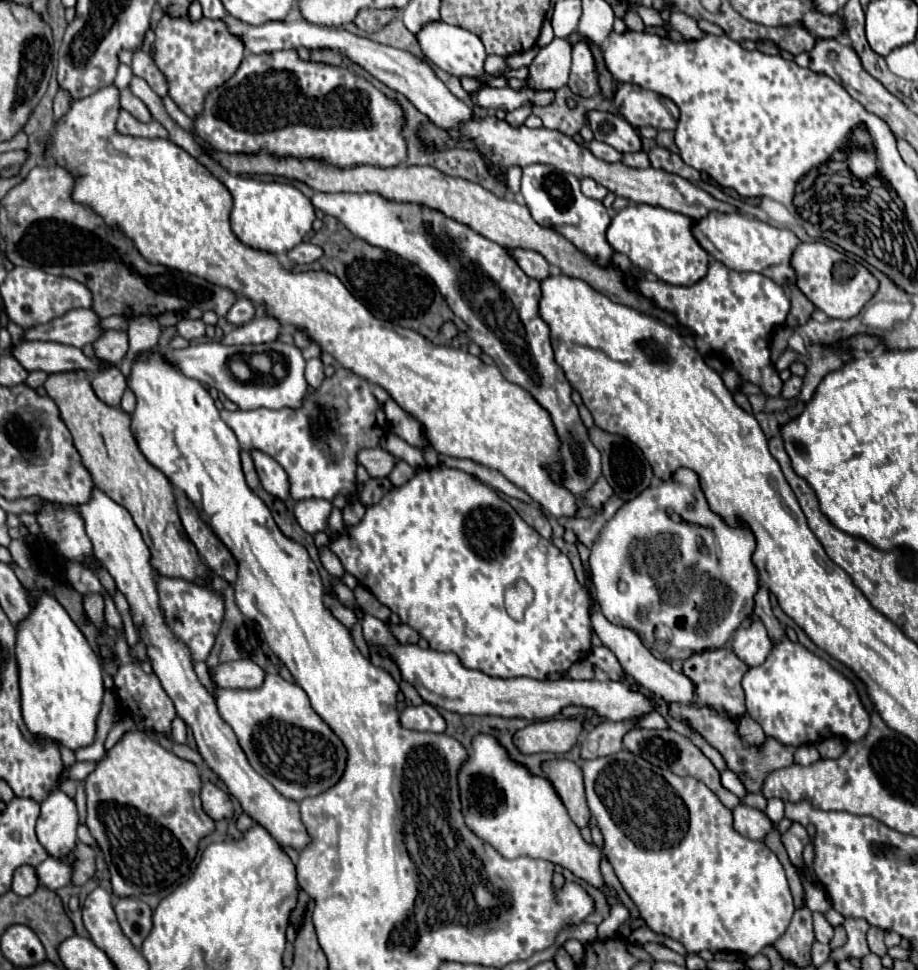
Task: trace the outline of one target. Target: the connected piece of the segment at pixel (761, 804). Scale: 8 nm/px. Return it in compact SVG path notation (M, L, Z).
M747 793L741 803L749 805L749 807L755 807L755 809L761 809L761 811L767 807L767 799L761 793Z

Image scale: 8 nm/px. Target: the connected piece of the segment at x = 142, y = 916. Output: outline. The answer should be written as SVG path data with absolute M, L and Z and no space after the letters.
M123 897L115 905L117 921L123 935L139 949L151 933L151 907L135 897Z

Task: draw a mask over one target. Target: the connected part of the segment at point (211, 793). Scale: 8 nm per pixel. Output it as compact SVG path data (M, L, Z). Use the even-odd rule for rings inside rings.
M203 783L201 787L201 807L203 811L211 817L211 819L225 819L225 821L233 821L235 813L233 813L233 803L229 799L229 795L225 791L221 791L217 785L213 783Z

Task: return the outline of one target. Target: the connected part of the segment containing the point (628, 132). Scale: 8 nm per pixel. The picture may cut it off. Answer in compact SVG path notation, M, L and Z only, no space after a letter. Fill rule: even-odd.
M591 111L589 113L589 127L595 133L597 141L615 141L615 149L625 149L625 151L641 151L641 137L637 131L623 119L613 113L601 113L601 111Z

